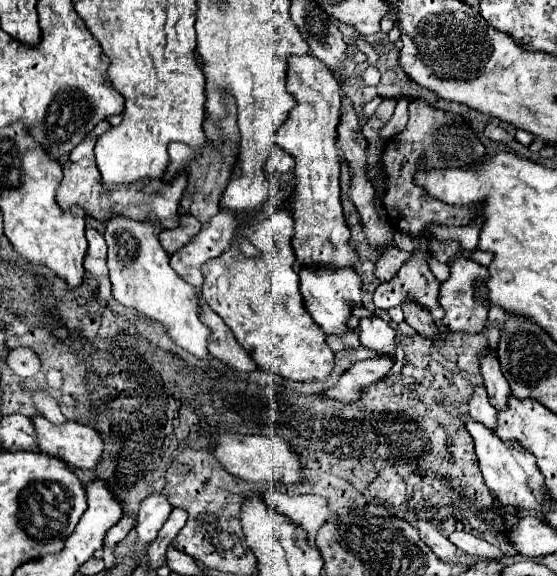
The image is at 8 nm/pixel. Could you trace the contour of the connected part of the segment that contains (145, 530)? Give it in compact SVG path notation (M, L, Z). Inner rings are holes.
M155 492L155 494L147 496L141 502L139 516L137 516L137 544L145 546L147 542L153 542L157 538L161 526L169 518L171 510L173 510L173 506L163 492Z

